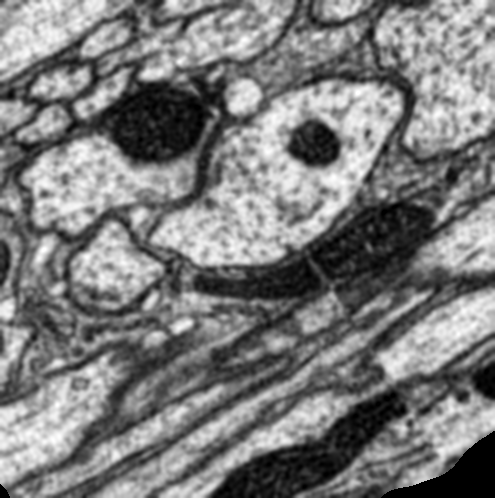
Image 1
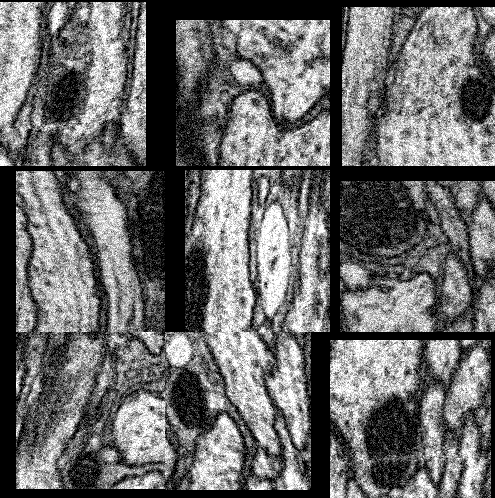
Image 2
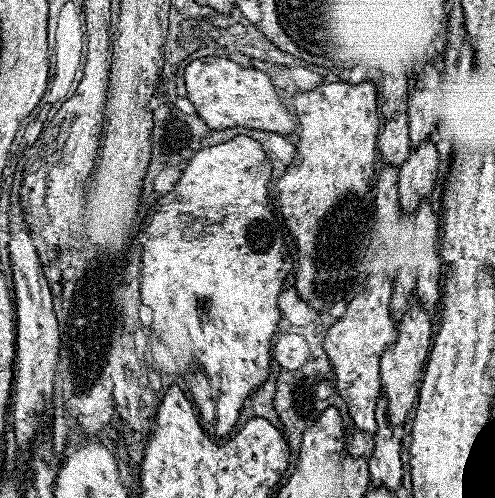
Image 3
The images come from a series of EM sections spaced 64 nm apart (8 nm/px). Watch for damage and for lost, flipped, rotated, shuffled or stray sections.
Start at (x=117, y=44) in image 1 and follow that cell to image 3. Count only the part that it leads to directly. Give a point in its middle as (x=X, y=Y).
(x=424, y=250)

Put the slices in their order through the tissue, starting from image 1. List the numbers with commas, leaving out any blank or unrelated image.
1, 3, 2

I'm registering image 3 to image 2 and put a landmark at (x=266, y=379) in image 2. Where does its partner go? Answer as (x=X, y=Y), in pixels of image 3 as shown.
(x=384, y=371)

